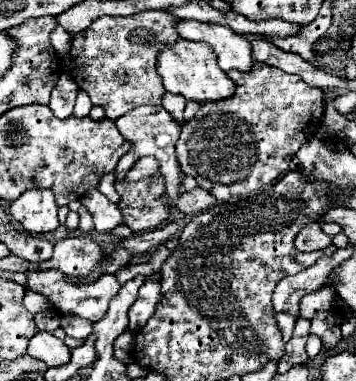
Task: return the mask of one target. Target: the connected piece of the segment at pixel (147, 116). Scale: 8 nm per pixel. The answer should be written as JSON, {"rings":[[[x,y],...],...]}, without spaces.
{"rings":[[[138,106],[138,108],[132,108],[130,112],[122,114],[116,118],[116,128],[122,132],[122,136],[126,136],[126,140],[132,142],[132,148],[130,152],[126,152],[120,162],[116,164],[116,170],[114,170],[114,176],[116,176],[116,182],[124,182],[126,180],[126,174],[128,170],[144,156],[152,156],[158,160],[158,174],[164,178],[164,204],[166,206],[174,206],[178,196],[180,196],[180,176],[182,176],[182,170],[180,170],[180,164],[178,164],[178,158],[176,158],[176,152],[174,152],[174,146],[176,146],[176,140],[180,136],[180,122],[176,122],[172,118],[172,114],[162,106]]]}

